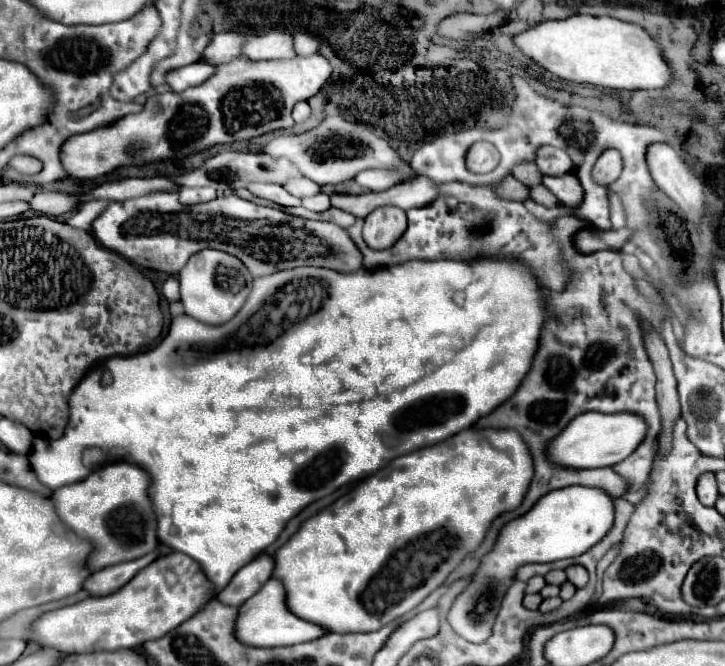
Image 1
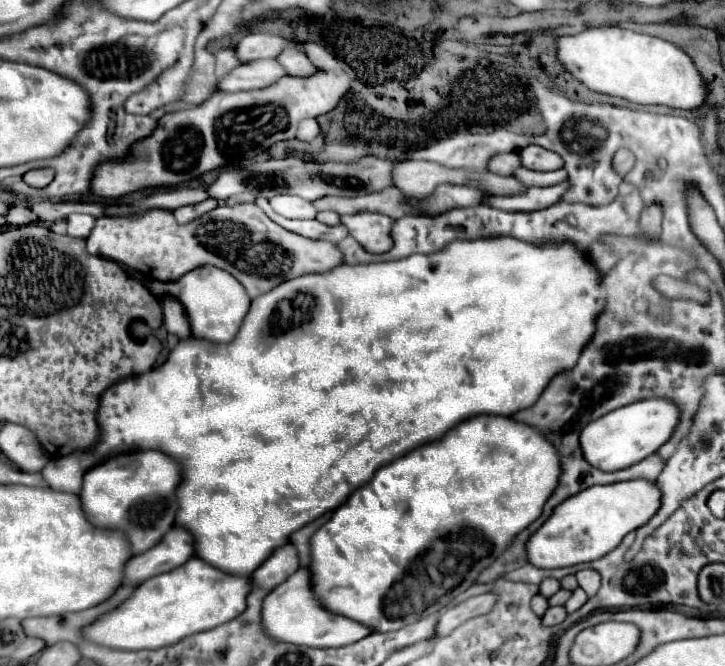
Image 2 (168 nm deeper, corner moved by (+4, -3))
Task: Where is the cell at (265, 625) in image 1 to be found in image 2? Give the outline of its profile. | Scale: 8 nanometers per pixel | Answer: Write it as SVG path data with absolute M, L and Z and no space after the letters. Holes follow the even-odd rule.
M298 569L290 579L274 587L262 601L262 629L272 639L292 643L292 645L306 645L306 647L342 647L354 643L370 633L368 627L354 623L342 615L332 615L314 597L308 581L308 571Z

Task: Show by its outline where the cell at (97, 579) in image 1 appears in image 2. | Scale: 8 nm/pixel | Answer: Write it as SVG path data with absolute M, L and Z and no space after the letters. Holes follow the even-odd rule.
M172 527L158 545L142 555L128 559L124 567L122 585L138 585L154 575L166 573L190 559L194 555L192 537L180 527Z

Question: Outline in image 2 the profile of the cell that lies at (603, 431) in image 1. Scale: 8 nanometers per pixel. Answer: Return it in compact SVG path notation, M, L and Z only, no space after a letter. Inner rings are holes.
M646 399L620 409L614 409L600 419L590 421L580 435L582 455L592 467L600 471L618 471L626 469L648 455L652 455L668 437L672 435L678 423L678 407L668 399Z

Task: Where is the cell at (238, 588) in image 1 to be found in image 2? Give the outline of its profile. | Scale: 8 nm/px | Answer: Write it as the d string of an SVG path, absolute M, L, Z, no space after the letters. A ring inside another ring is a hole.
M284 545L280 549L276 549L250 577L252 589L274 589L276 585L280 585L282 581L286 581L294 571L298 569L298 557L296 557L296 549L292 545Z

